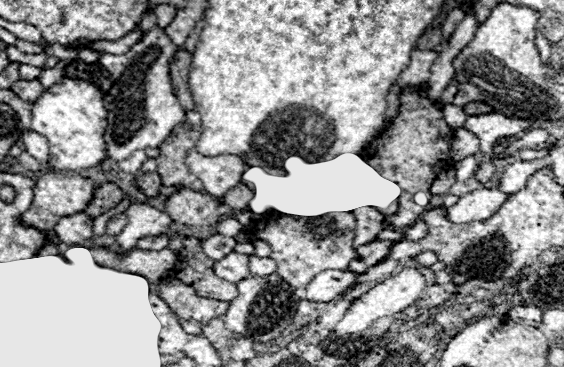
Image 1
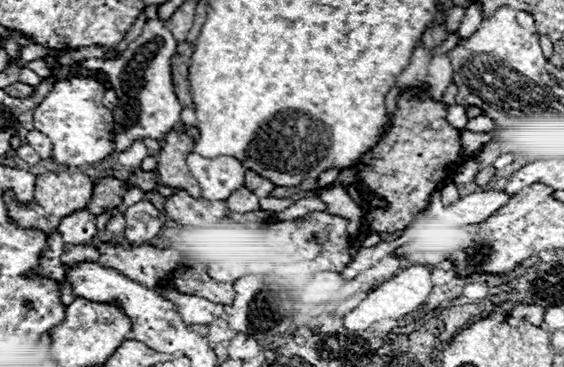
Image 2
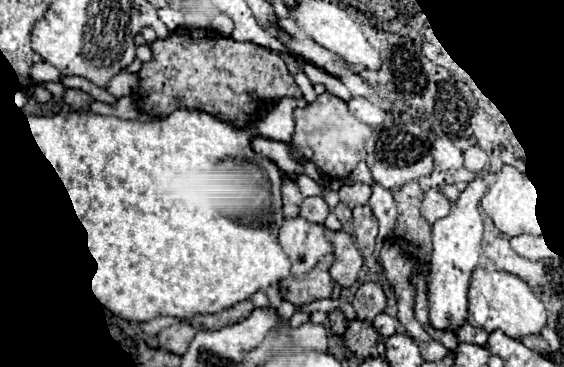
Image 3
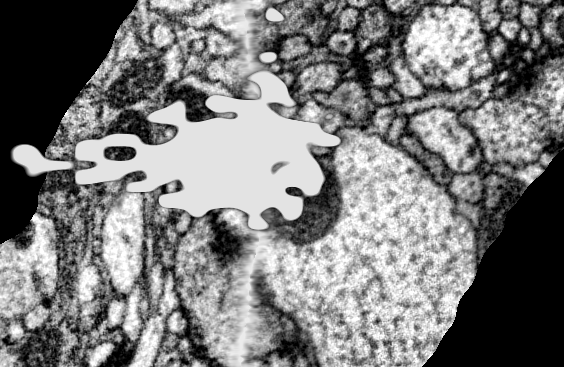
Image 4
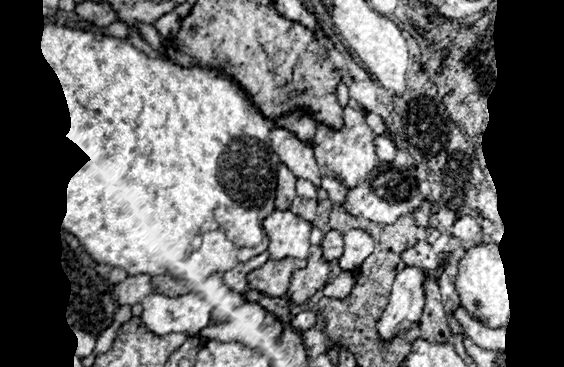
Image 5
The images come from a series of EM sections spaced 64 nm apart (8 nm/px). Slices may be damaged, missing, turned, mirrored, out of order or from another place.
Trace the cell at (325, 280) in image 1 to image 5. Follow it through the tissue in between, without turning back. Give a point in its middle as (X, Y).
(385, 150)

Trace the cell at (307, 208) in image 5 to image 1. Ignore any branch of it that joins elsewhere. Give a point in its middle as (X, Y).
(240, 199)

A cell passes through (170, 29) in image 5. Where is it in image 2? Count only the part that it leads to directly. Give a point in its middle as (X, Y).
(440, 71)

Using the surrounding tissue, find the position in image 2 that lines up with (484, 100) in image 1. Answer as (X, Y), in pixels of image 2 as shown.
(486, 103)

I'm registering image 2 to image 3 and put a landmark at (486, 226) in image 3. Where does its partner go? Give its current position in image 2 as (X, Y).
(161, 353)

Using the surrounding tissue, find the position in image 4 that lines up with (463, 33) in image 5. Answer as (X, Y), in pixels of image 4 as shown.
(50, 198)

